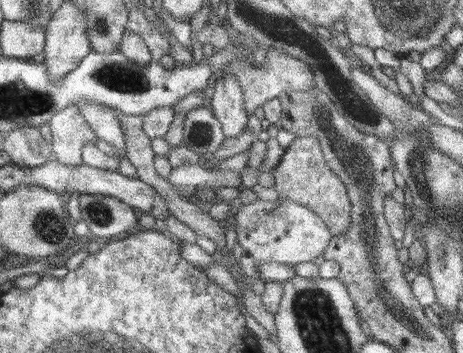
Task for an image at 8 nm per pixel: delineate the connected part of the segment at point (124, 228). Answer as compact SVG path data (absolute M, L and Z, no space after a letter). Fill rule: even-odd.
M82 194L79 197L81 220L90 228L91 235L116 239L118 234L129 232L138 221L138 211L118 198L100 194Z

